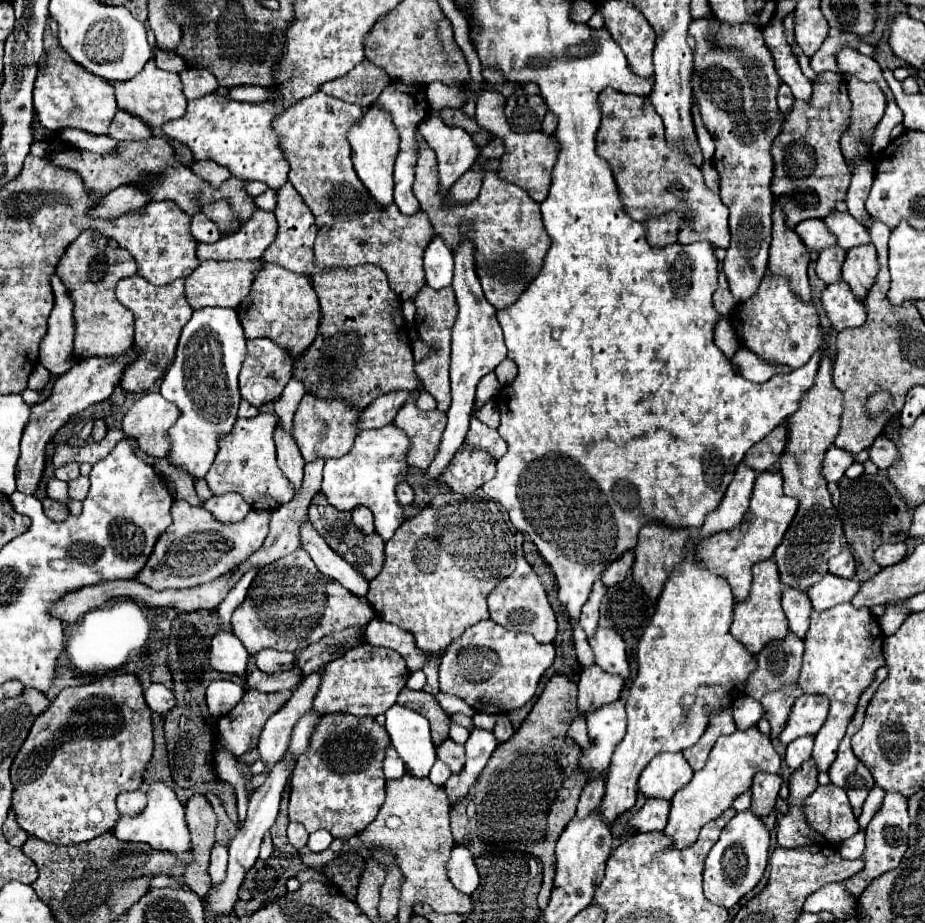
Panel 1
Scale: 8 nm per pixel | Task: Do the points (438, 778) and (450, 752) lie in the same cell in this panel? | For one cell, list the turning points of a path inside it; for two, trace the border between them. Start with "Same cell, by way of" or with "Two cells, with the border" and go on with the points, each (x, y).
Two cells, with the border (436, 758), (439, 758), (441, 759), (441, 761), (444, 761), (451, 768), (452, 774)

